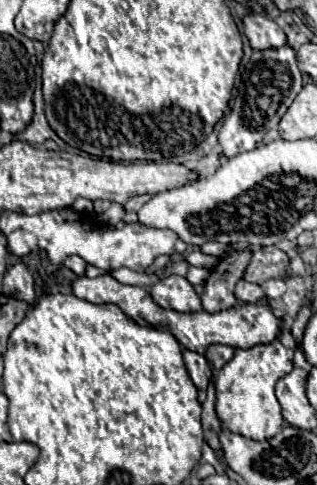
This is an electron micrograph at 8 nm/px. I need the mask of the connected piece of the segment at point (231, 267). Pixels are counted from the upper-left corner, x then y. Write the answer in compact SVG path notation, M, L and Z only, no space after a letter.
M240 249L240 251L228 251L224 257L218 259L218 265L210 269L210 275L204 283L204 295L202 295L204 311L216 313L236 305L234 285L238 279L242 279L250 263L250 257L252 257L250 249Z

